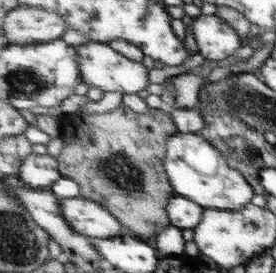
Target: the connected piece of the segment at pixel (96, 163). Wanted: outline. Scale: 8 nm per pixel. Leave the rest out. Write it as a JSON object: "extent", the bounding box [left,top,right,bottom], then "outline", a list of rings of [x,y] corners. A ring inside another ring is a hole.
{"extent":[57,105,178,238],"outline":[[[122,105],[116,110],[102,114],[88,114],[78,108],[76,120],[68,116],[66,138],[61,153],[57,156],[59,169],[64,177],[70,177],[83,185],[81,197],[88,198],[106,207],[130,230],[142,234],[141,238],[158,235],[172,224],[168,216],[169,201],[177,196],[169,174],[165,169],[168,140],[178,133],[170,112],[151,109],[136,113]],[[76,124],[76,142],[74,136]],[[100,124],[112,124],[100,126]]]}

